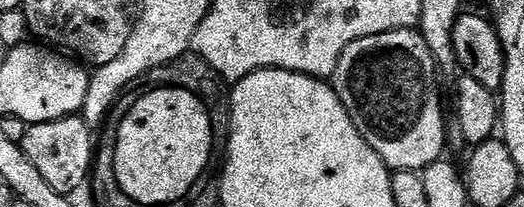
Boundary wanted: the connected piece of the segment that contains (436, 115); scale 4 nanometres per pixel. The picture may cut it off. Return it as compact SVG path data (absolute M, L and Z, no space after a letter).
M415 29L410 31L386 31L385 33L377 33L369 37L361 37L357 41L350 43L341 53L341 57L337 61L337 69L333 76L333 86L337 97L341 101L341 105L345 105L345 109L357 129L357 133L361 133L361 137L365 137L367 144L379 154L383 164L392 172L422 172L423 168L428 167L430 163L435 163L444 154L443 146L447 143L447 123L443 120L443 103L439 100L439 87L435 84L435 75L437 76L436 63L431 58L425 41L422 39L418 30Z

